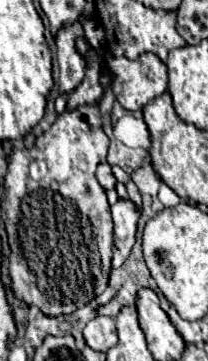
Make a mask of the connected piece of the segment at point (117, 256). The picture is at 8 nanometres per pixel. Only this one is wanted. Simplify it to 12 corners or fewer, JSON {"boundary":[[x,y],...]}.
{"boundary":[[131,199],[111,205],[115,223],[113,267],[121,267],[135,243],[141,209]]}

